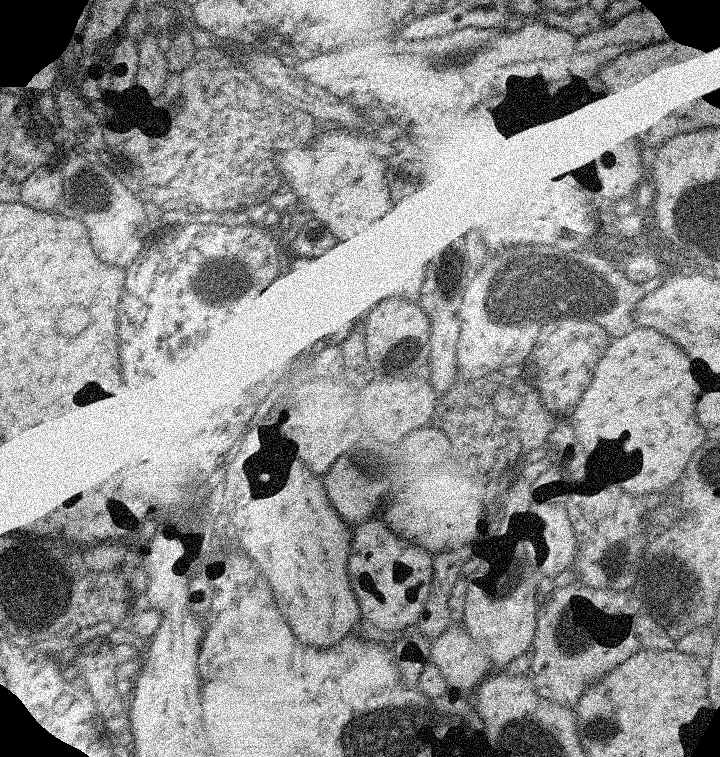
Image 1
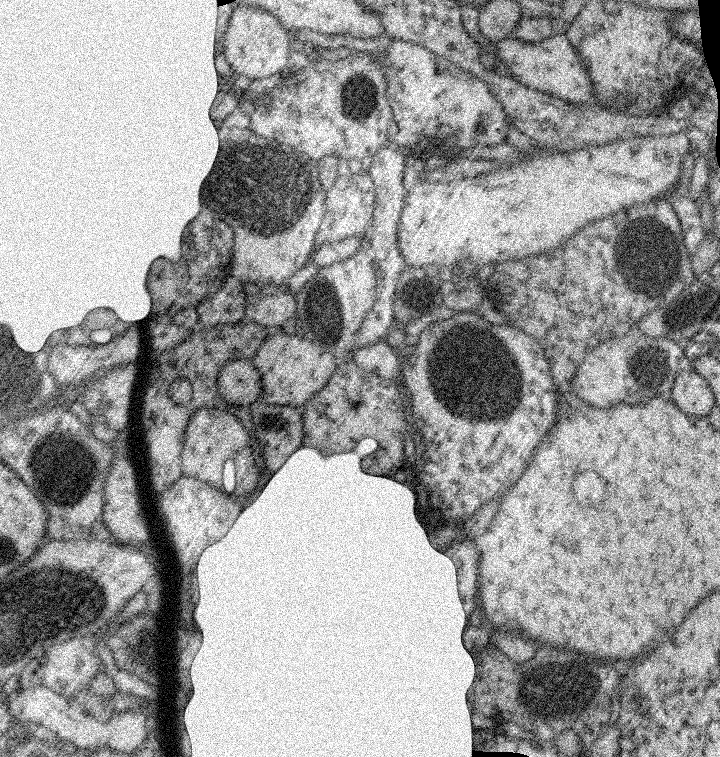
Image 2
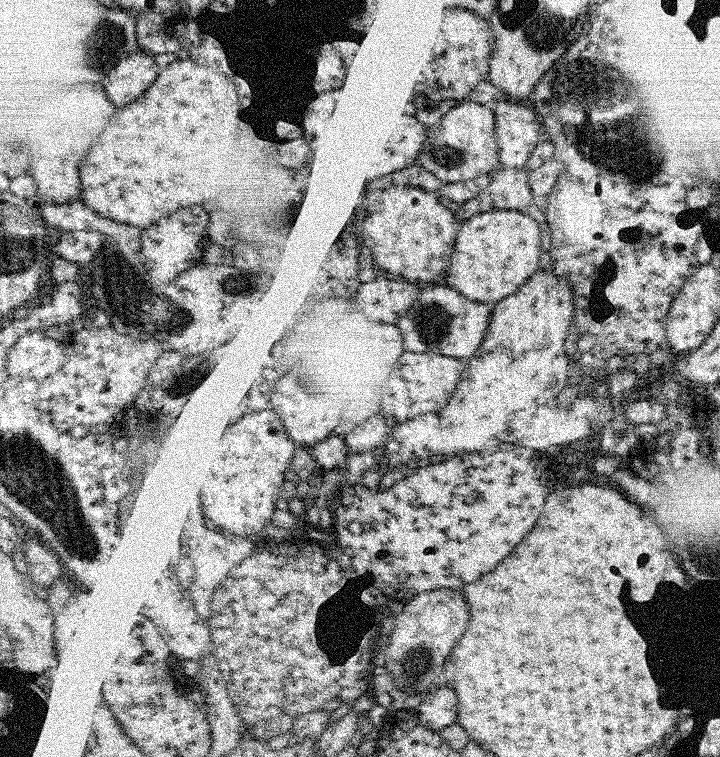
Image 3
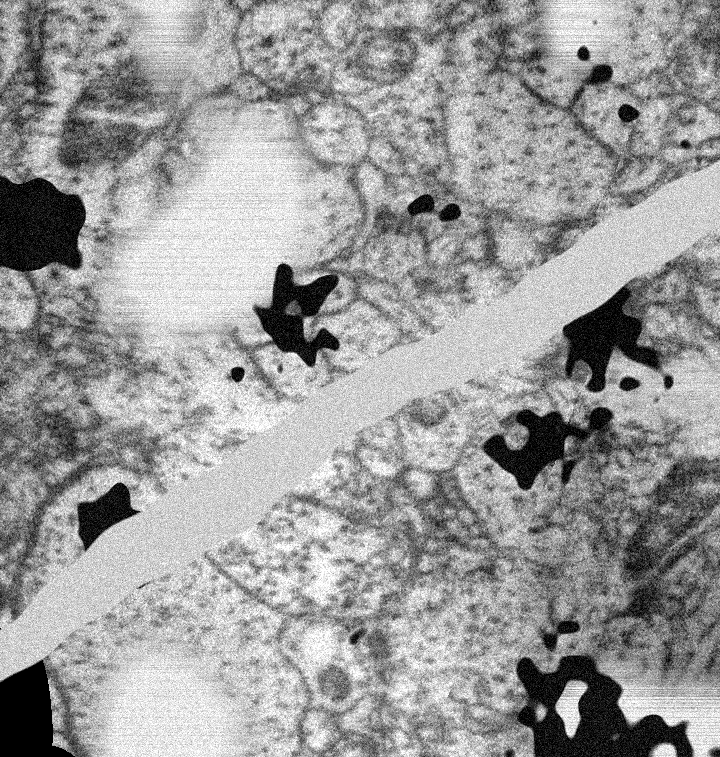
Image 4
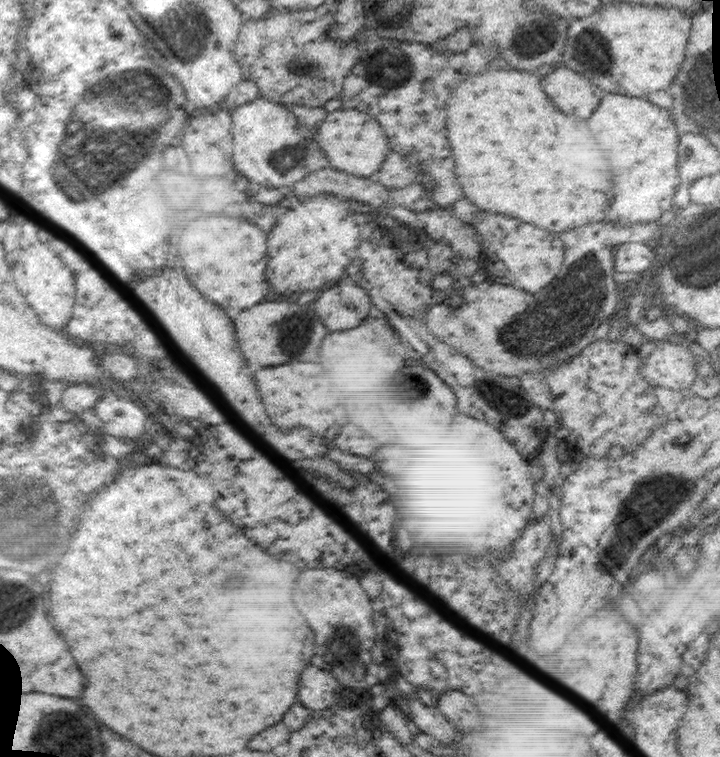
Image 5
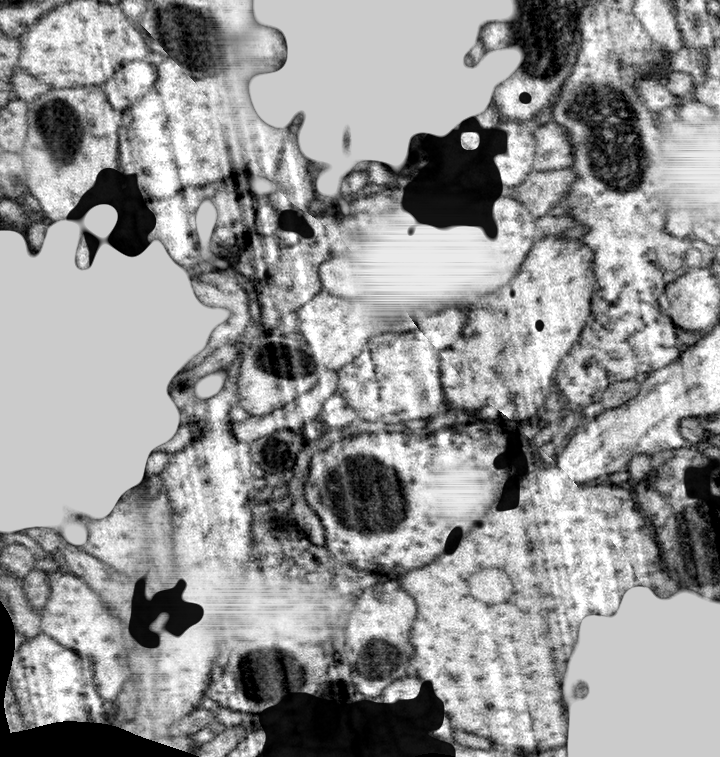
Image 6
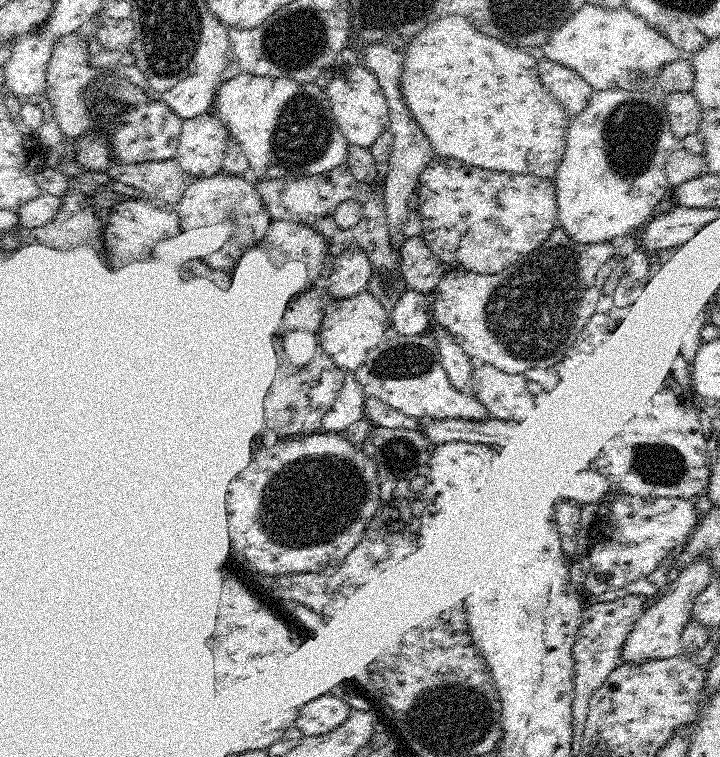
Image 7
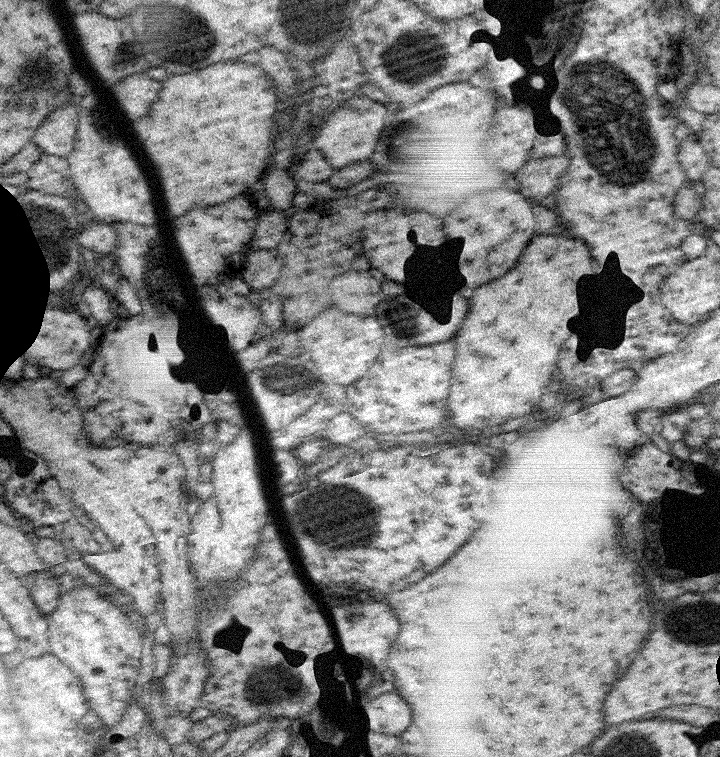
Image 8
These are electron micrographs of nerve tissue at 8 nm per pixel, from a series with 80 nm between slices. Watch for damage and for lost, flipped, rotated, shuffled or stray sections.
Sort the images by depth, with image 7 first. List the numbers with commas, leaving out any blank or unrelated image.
7, 2, 6, 8, 1, 5, 3, 4

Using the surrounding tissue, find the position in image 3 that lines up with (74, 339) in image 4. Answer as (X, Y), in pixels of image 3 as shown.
(625, 363)

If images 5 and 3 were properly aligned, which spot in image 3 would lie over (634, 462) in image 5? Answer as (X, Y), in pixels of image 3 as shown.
(58, 445)

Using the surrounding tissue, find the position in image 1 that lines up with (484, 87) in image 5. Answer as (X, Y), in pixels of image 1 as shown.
(659, 469)

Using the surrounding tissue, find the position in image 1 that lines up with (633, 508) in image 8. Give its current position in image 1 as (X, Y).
(82, 566)

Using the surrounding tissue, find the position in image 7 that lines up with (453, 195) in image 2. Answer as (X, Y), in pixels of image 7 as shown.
(543, 541)

